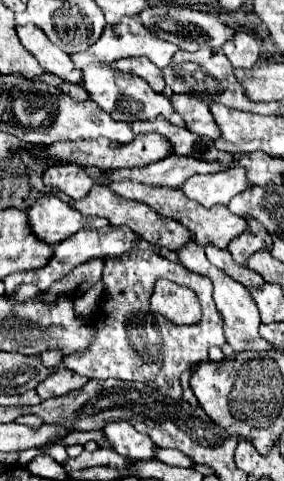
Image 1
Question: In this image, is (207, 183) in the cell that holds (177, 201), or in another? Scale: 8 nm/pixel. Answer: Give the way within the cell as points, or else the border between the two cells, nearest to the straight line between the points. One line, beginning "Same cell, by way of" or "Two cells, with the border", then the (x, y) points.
Two cells, with the border (180, 188), (183, 194), (187, 195), (187, 198), (198, 202), (205, 208), (209, 209), (216, 205), (228, 205)

